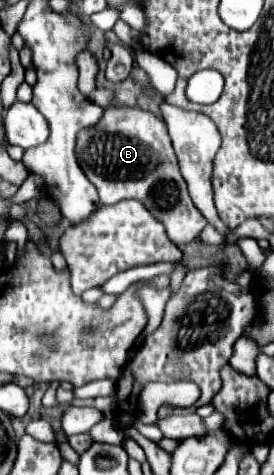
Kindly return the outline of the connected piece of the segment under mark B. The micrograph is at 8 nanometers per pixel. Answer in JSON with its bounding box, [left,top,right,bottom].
[76,107,208,245]

